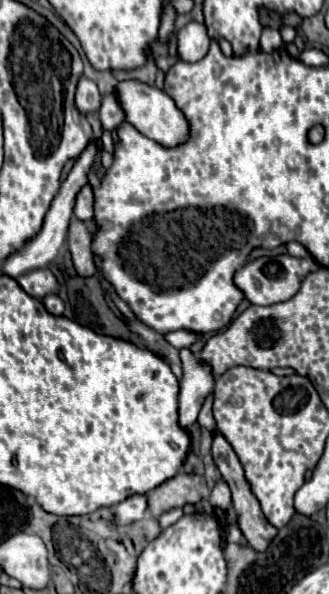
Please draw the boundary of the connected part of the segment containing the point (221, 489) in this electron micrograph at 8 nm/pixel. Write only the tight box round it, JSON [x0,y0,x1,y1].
[209,480,232,510]

